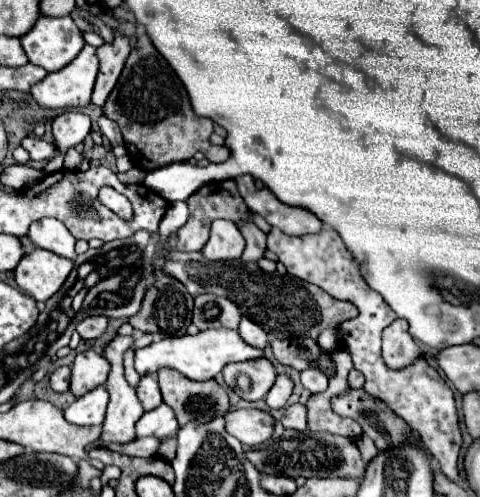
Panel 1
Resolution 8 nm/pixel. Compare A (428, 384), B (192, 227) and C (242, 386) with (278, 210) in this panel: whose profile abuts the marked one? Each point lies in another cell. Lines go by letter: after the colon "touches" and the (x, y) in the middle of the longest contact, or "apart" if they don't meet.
A: touches (296, 235)
B: touches (240, 194)
C: apart

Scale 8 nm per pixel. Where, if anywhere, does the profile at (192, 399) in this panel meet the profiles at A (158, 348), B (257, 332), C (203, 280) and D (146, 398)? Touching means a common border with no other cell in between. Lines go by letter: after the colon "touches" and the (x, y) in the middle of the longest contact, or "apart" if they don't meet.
A: touches (183, 375)
B: apart
C: apart
D: touches (160, 389)

